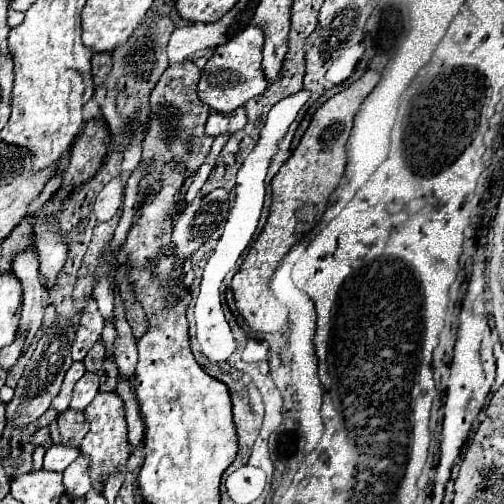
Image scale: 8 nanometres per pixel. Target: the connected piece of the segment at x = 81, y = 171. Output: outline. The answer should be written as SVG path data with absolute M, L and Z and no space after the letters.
M101 121L85 123L83 133L71 147L69 163L61 173L61 189L67 185L71 185L71 189L77 189L95 177L107 153L105 135L107 135L105 123Z

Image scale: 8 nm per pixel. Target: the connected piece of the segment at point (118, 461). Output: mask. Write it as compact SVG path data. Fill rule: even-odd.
M99 391L95 399L85 409L85 421L89 423L89 433L83 437L79 451L83 457L89 459L89 479L91 489L103 493L105 485L111 475L115 473L129 473L127 461L131 457L131 443L127 437L127 421L125 421L125 409L123 399L115 391Z

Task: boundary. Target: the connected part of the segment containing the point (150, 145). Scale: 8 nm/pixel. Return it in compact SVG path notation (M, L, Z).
M189 59L181 63L171 63L151 93L149 107L151 107L153 123L143 139L143 159L153 159L153 165L139 185L141 187L139 199L147 195L147 185L151 185L149 183L151 177L155 177L155 173L159 173L159 169L167 161L183 161L183 165L187 165L189 175L193 175L201 167L203 157L211 151L213 139L205 133L205 121L211 111L209 105L205 105L197 95L199 75L201 75L199 69Z

